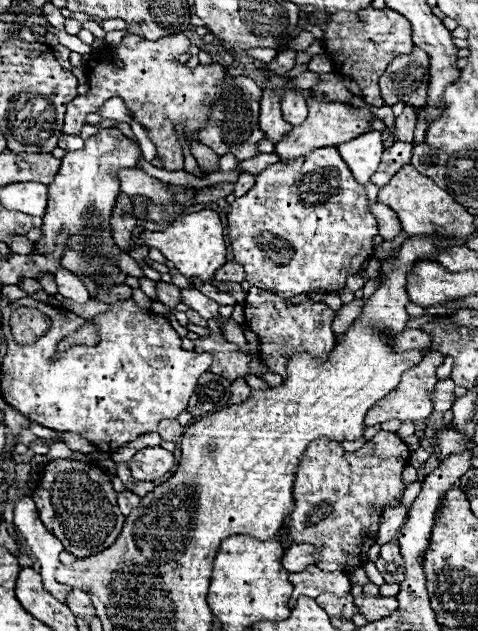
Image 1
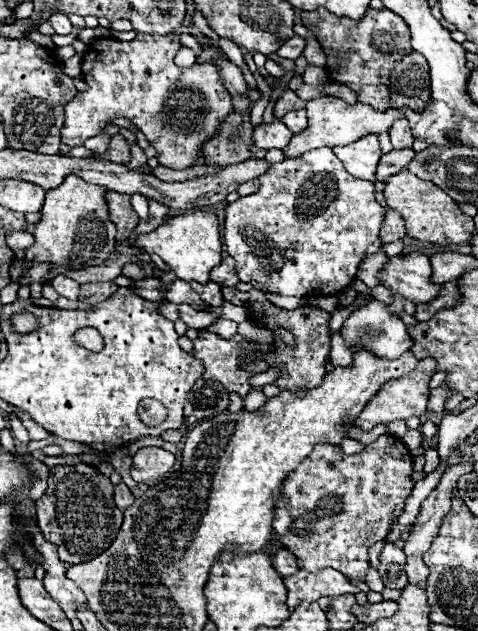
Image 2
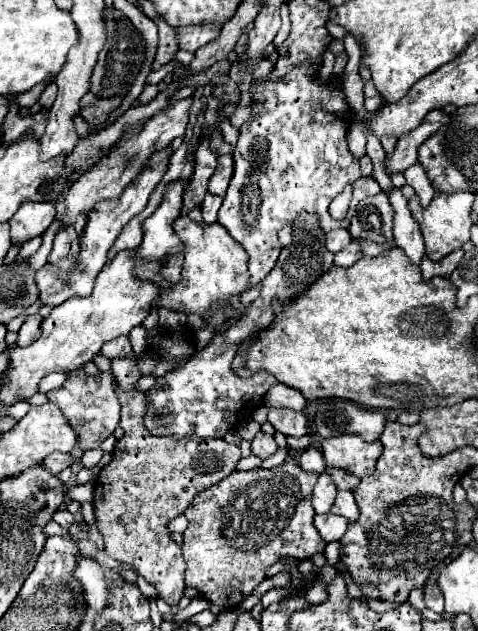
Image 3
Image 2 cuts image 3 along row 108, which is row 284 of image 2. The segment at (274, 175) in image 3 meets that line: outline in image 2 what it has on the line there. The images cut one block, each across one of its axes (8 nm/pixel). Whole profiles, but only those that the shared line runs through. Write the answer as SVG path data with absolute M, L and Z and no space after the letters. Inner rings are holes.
M318 148L294 160L274 164L260 176L260 190L226 206L224 244L236 260L242 282L282 296L334 296L354 282L368 244L378 240L384 208L376 202L374 182L350 176L330 148Z

